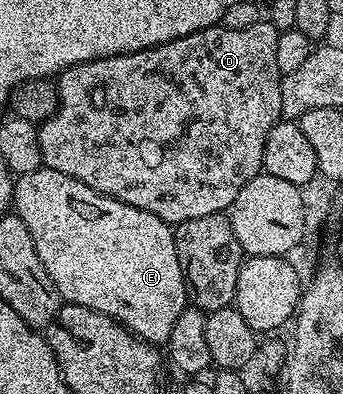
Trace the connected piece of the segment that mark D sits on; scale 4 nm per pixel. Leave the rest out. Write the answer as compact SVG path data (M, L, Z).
M262 21L262 23L253 23L250 27L225 26L208 27L202 31L191 33L187 37L167 41L158 47L87 61L61 72L55 79L59 100L57 112L46 123L40 124L37 129L42 164L59 173L67 173L67 177L75 177L75 181L83 181L83 185L95 189L101 195L118 199L127 205L135 205L135 209L155 213L155 217L159 217L170 225L176 225L183 221L195 221L195 217L207 217L228 212L229 208L233 206L235 197L239 197L239 189L243 189L243 185L247 185L247 181L262 174L265 161L265 142L271 129L282 118L282 73L279 64L275 61L275 45L279 32L273 28L272 23Z

